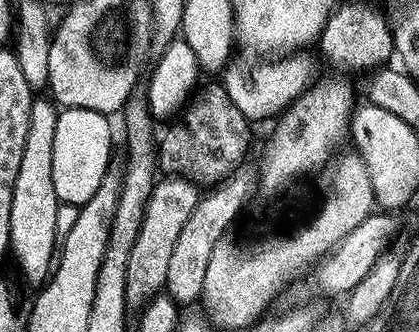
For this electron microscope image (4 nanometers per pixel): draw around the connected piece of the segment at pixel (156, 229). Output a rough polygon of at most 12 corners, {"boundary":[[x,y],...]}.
{"boundary":[[172,175],[155,184],[127,263],[127,306],[165,288],[172,251],[200,198]]}

